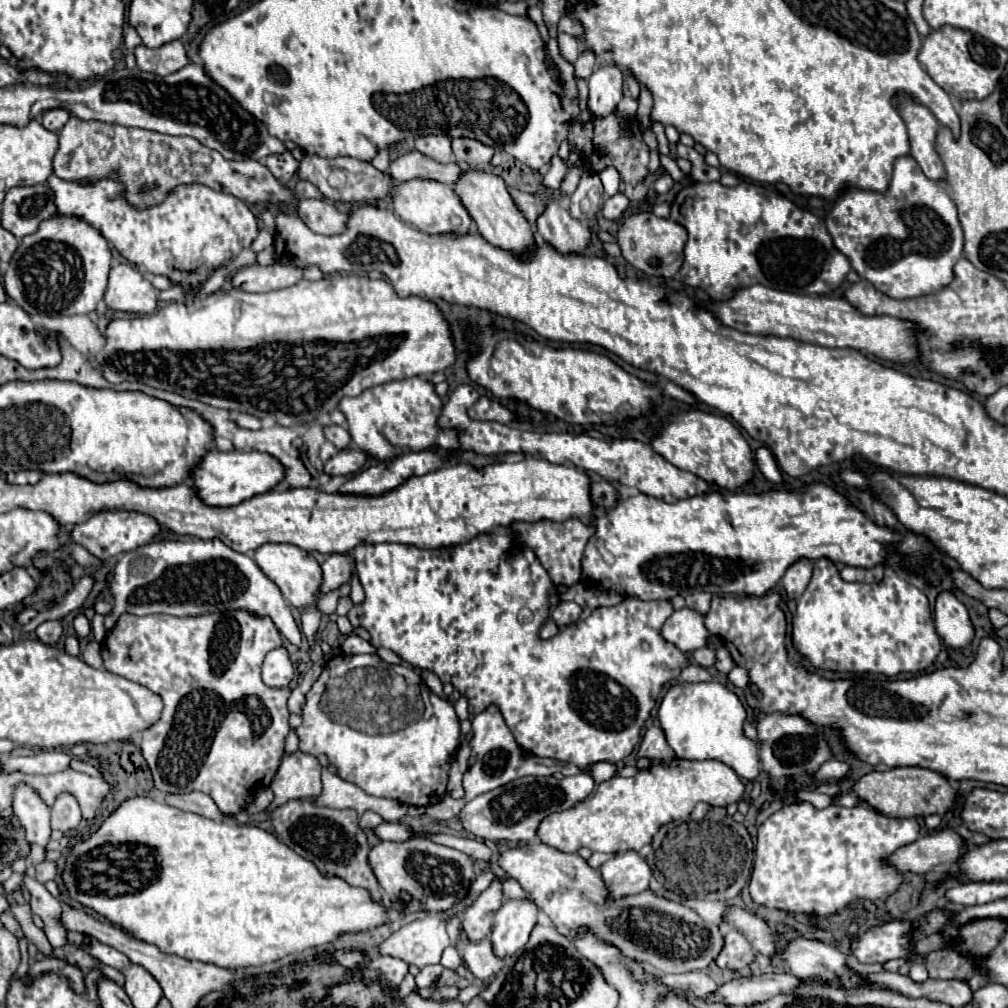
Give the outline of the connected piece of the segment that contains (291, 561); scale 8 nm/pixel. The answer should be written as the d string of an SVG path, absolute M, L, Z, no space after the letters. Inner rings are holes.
M265 544L255 552L255 562L265 572L265 576L279 586L281 594L289 600L289 604L293 604L299 610L317 604L323 572L317 560L309 552L301 550L295 544Z

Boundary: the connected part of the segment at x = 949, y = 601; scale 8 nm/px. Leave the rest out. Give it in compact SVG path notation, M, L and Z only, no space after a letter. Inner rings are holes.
M943 592L937 596L935 630L941 642L949 648L965 648L975 636L975 628L967 608L951 592Z

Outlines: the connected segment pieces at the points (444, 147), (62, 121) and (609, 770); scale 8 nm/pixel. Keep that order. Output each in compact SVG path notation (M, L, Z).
M423 136L415 140L415 150L429 156L435 162L449 164L453 158L451 140L447 136Z
M57 108L57 110L47 110L47 112L41 114L41 124L43 124L43 128L47 128L47 130L51 130L51 132L59 132L59 130L67 124L67 120L69 120L69 112L67 112L67 110L61 110L61 108Z
M599 762L599 764L595 764L595 766L591 766L591 768L587 770L587 774L591 774L597 784L613 778L615 772L617 772L617 766L615 766L615 764L607 764L607 762Z

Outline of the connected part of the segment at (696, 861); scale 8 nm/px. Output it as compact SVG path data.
M699 802L695 806L695 822L687 818L687 820L681 820L679 824L669 822L661 826L661 830L653 836L647 864L663 876L665 890L673 892L675 896L683 900L691 900L699 896L699 898L715 898L715 900L731 902L747 886L751 878L751 870L753 870L753 858L755 858L755 850L753 850L753 842L747 828L741 822L735 822L725 808L715 808L705 802Z

